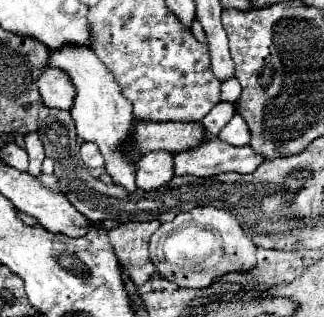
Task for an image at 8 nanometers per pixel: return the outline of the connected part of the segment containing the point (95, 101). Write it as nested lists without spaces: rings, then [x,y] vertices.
[[[64,45],[60,49],[50,49],[48,67],[56,67],[56,69],[64,71],[76,89],[76,97],[74,97],[70,115],[76,123],[78,137],[82,141],[96,143],[100,153],[106,159],[106,171],[110,173],[114,183],[122,185],[126,191],[134,191],[136,189],[136,185],[134,185],[136,159],[126,159],[122,153],[122,145],[130,137],[130,131],[134,127],[132,105],[122,97],[122,91],[116,85],[114,77],[108,73],[108,69],[102,65],[102,61],[88,47],[80,47],[80,45]]]

